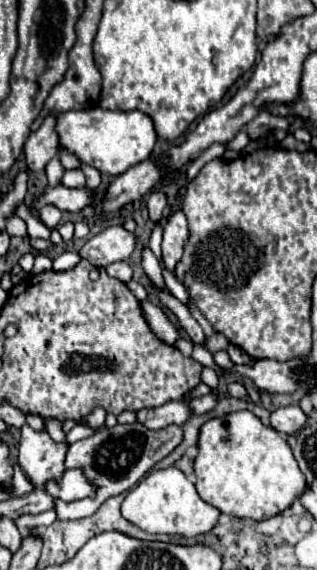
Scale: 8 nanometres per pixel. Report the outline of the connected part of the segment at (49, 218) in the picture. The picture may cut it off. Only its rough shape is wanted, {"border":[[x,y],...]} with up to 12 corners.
{"border":[[53,205],[43,207],[39,215],[47,229],[55,229],[61,211]]}

